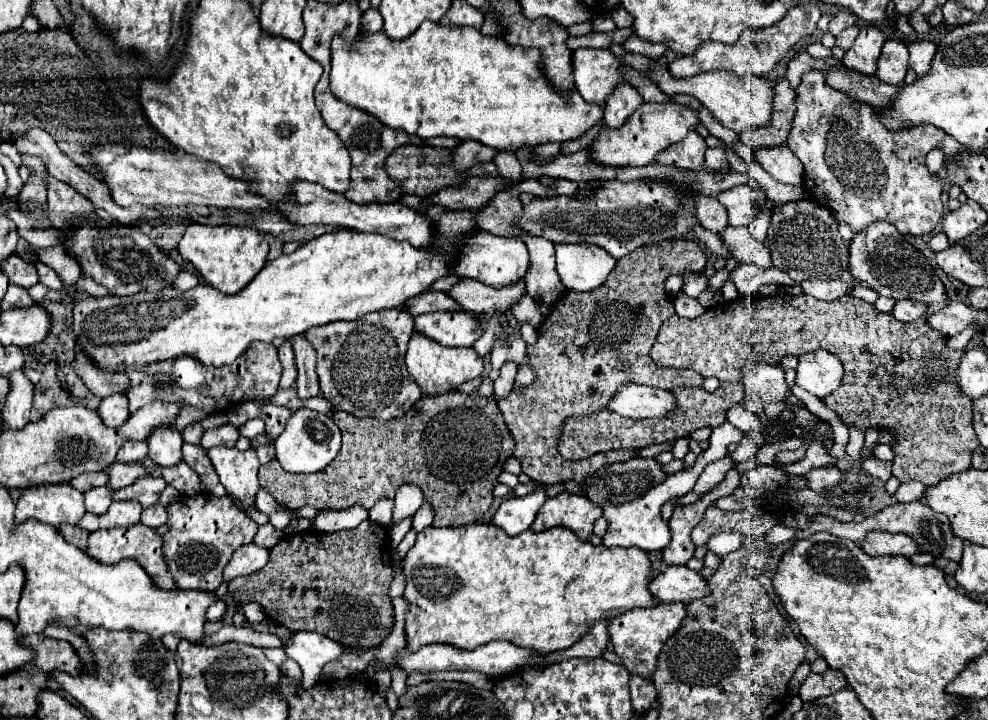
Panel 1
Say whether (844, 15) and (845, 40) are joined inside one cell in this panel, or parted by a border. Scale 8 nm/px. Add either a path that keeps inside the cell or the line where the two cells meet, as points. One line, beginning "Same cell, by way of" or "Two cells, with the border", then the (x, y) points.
Two cells, with the border (836, 37), (843, 30), (845, 30), (845, 28), (859, 24)

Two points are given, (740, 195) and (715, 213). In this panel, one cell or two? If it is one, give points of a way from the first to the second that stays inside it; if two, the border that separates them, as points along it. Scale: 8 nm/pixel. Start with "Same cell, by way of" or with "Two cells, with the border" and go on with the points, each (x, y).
Two cells, with the border (716, 197), (716, 199), (723, 206), (725, 206), (726, 211), (728, 212), (730, 225)

